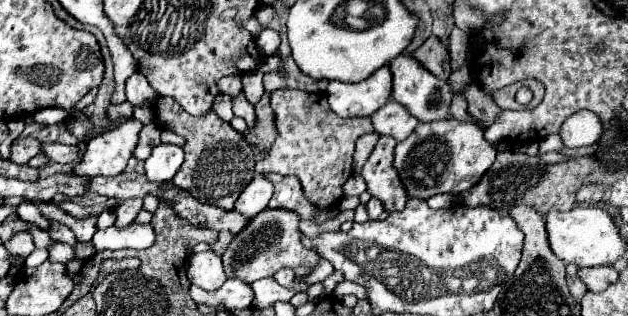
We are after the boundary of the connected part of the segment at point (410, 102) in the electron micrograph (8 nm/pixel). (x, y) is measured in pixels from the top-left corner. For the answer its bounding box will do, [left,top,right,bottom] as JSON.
[390,53,450,121]

